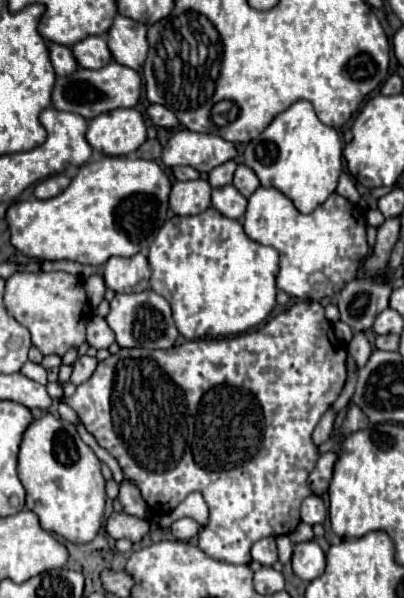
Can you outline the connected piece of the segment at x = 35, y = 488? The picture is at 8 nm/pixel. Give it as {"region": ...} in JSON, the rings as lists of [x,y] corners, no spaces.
{"region":[[[47,413],[35,419],[23,435],[19,451],[19,479],[27,491],[27,507],[39,517],[41,527],[49,533],[57,533],[71,543],[89,543],[101,527],[105,513],[105,479],[101,475],[101,463],[95,453],[81,441],[73,423],[53,417]]]}

